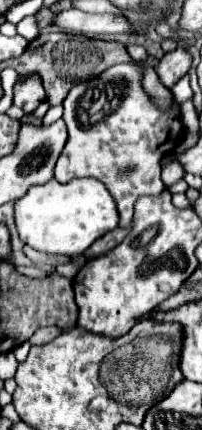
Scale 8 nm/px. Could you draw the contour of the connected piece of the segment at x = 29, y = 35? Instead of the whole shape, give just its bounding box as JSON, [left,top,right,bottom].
[16,16,38,42]

